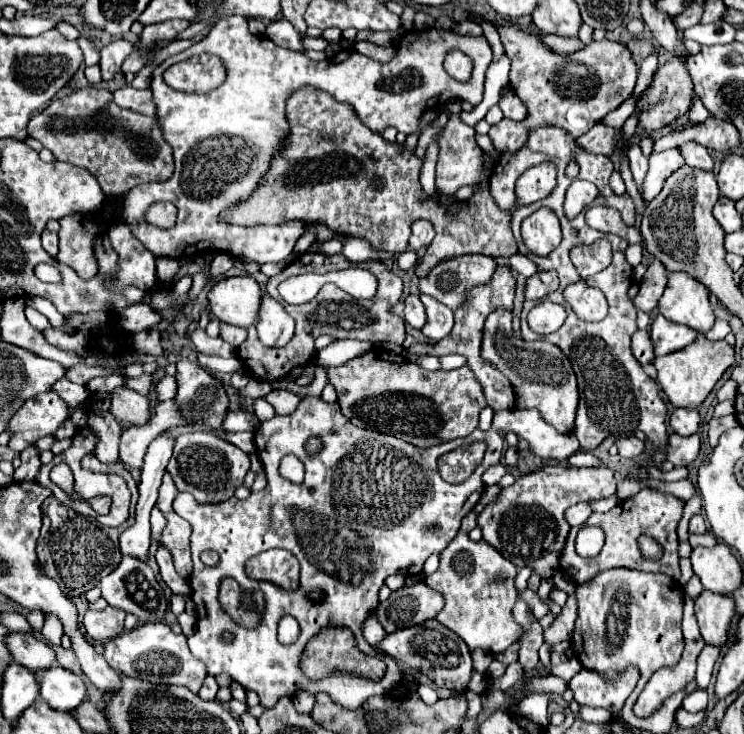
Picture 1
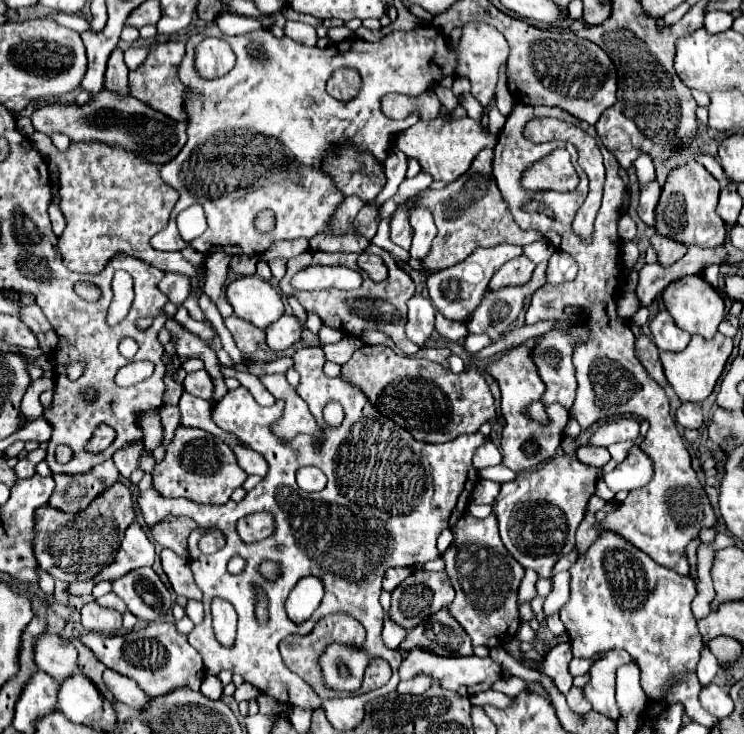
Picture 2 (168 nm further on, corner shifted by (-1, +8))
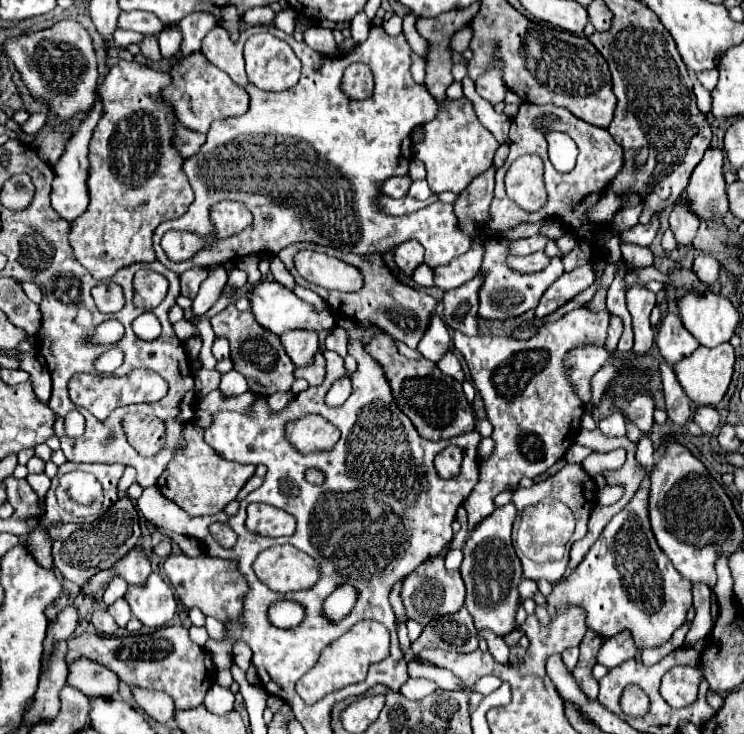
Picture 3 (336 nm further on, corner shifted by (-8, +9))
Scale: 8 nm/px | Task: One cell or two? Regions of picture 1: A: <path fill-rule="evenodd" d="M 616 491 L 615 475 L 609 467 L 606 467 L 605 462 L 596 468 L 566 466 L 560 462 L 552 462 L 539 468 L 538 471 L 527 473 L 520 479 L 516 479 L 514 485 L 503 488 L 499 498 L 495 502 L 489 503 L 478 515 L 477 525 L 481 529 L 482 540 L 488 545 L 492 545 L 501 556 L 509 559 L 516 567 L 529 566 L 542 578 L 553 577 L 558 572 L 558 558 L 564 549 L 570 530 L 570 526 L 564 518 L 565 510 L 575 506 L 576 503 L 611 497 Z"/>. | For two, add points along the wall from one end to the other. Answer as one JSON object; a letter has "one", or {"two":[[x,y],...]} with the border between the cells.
{"A":"one"}

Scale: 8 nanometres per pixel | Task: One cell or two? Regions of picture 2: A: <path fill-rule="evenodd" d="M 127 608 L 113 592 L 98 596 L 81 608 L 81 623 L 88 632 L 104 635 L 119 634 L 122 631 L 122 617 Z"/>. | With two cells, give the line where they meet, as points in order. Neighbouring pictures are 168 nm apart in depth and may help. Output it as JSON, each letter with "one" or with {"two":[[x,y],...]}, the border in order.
{"A":{"two":[[94,600],[102,606],[117,610],[121,614]]}}

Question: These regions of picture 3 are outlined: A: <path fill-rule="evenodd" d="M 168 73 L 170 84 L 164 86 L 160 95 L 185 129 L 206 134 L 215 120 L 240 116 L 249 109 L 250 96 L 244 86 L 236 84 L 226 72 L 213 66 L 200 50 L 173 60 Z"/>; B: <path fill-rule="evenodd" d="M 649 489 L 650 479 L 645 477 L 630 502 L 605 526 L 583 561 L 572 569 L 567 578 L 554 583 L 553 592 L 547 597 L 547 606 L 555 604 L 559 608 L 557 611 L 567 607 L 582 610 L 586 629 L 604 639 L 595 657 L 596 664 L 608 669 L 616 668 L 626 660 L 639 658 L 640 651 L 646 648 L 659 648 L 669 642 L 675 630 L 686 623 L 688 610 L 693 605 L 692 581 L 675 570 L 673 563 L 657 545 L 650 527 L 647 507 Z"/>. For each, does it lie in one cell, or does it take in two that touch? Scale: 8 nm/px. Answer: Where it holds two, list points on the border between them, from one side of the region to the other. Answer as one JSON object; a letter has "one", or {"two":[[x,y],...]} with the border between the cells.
{"A":"one","B":{"two":[[604,639],[626,630],[639,651]]}}

